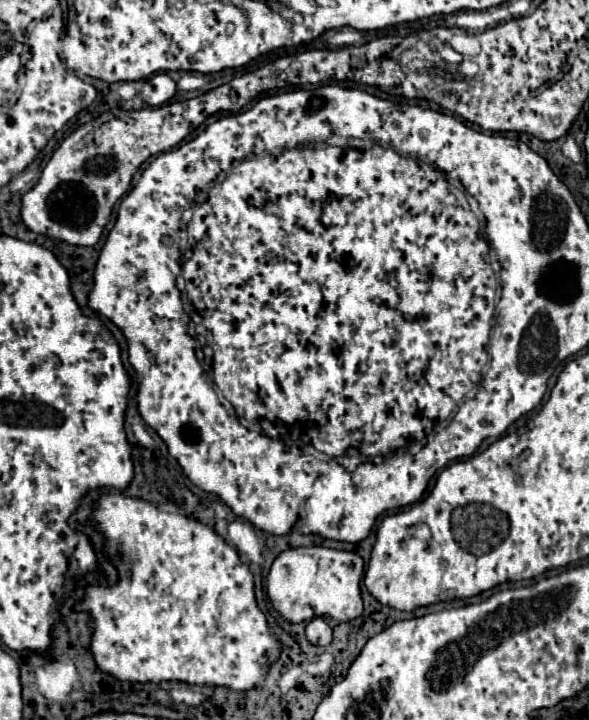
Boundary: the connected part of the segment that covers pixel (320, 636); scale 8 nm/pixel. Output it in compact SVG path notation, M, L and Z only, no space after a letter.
M321 617L311 619L311 621L307 623L305 633L307 633L307 641L309 641L309 643L313 643L313 645L323 645L323 647L331 643L331 635L333 635L331 627L329 627L329 625L325 623L325 619L321 619Z

